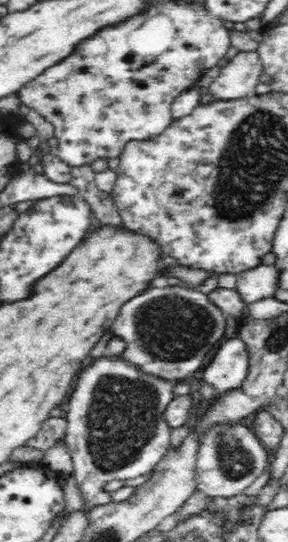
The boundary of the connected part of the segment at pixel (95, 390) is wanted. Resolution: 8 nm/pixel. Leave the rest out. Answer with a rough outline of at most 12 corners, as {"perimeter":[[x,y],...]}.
{"perimeter":[[113,355],[76,376],[63,443],[82,511],[169,452],[176,382]]}

